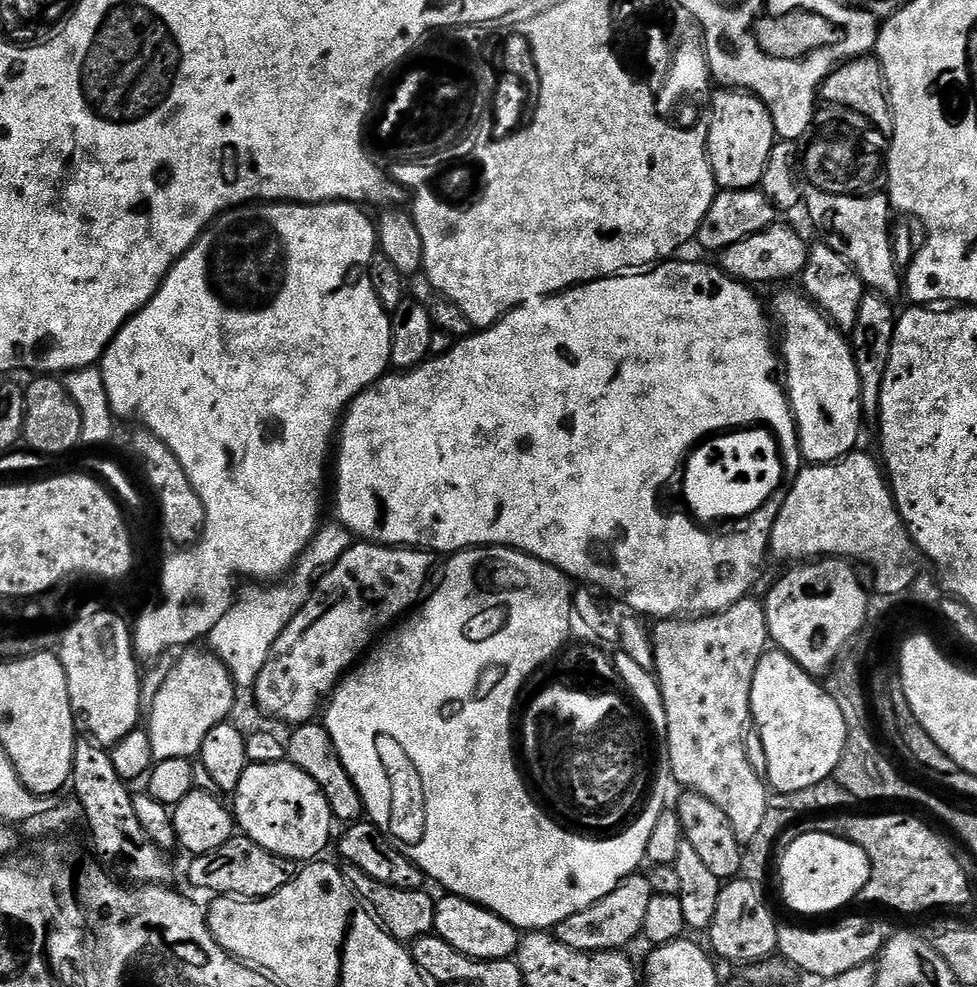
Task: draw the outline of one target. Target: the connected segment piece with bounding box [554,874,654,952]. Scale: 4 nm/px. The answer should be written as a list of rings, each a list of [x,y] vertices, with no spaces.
[[[633,874],[621,880],[620,884],[606,898],[594,902],[578,914],[570,914],[554,929],[557,936],[570,950],[575,952],[615,952],[627,949],[627,944],[644,930],[646,910],[653,898],[653,890],[647,875]]]

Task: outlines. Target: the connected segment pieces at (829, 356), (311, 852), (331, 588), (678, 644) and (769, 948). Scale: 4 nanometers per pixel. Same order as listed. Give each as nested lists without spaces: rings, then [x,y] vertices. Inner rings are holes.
[[[800,290],[778,293],[772,304],[770,300],[770,312],[780,319],[778,332],[784,335],[782,376],[796,419],[800,455],[809,465],[835,464],[859,445],[862,425],[858,366],[854,366],[849,337],[839,332]]]
[[[287,759],[269,764],[249,763],[248,769],[242,774],[242,782],[238,782],[234,799],[234,820],[239,831],[258,842],[262,850],[270,850],[270,854],[278,854],[293,862],[312,862],[323,857],[320,855],[328,848],[334,817],[330,810],[330,802],[326,802],[326,794],[318,790],[318,782],[314,782],[314,778],[306,774],[306,770],[294,766]]]
[[[353,543],[352,548],[346,550],[342,558],[338,558],[338,562],[320,573],[312,585],[306,606],[302,606],[286,630],[278,634],[278,642],[274,642],[270,658],[266,666],[262,666],[254,685],[256,707],[266,717],[284,724],[286,722],[288,726],[315,721],[322,705],[336,691],[336,685],[344,679],[349,669],[381,639],[382,634],[387,633],[397,621],[407,617],[421,603],[429,587],[428,575],[432,572],[432,560],[433,553],[426,548],[393,548],[391,544]]]
[[[742,599],[734,606],[727,608],[726,611],[714,612],[710,616],[699,618],[660,618],[653,623],[656,625],[651,625],[650,628],[652,649],[656,659],[654,675],[660,685],[662,702],[666,706],[668,764],[672,767],[672,776],[681,784],[679,786],[681,789],[698,792],[706,798],[710,798],[710,802],[714,802],[714,806],[719,806],[726,814],[726,818],[730,818],[730,826],[734,826],[734,834],[739,838],[741,845],[744,846],[751,845],[752,841],[763,833],[763,823],[769,811],[768,798],[770,795],[769,785],[765,781],[760,780],[753,767],[750,766],[749,759],[747,758],[747,746],[745,744],[745,733],[750,724],[750,713],[752,710],[750,706],[750,686],[754,678],[754,670],[758,666],[758,662],[764,657],[764,653],[770,644],[764,605],[759,599],[757,601],[752,599]]]
[[[733,878],[721,887],[718,910],[714,910],[714,922],[706,929],[706,936],[712,943],[711,951],[717,957],[720,955],[724,960],[733,960],[739,966],[747,966],[769,959],[777,951],[778,921],[772,917],[762,889],[759,883],[743,878]]]

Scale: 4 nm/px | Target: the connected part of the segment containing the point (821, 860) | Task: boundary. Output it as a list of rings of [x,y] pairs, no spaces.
[[[811,830],[805,831],[805,836],[800,836],[784,852],[780,860],[780,892],[784,900],[796,912],[804,916],[820,916],[823,912],[836,912],[844,908],[853,899],[859,897],[860,891],[866,886],[866,882],[872,873],[870,858],[862,846],[854,842],[844,840],[841,836],[831,836]]]

